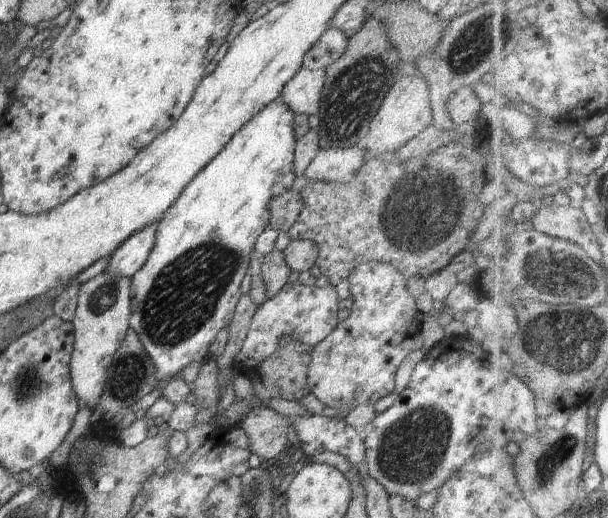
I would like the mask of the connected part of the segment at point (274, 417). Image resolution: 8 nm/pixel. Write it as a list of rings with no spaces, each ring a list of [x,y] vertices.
[[[252,407],[239,425],[248,435],[252,454],[256,453],[264,460],[283,456],[284,449],[289,445],[290,421],[270,407]]]

